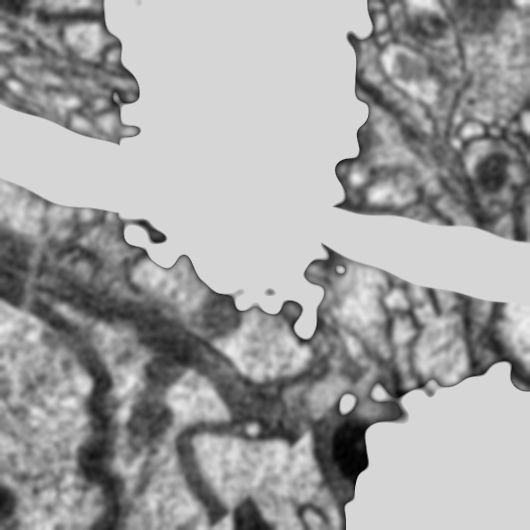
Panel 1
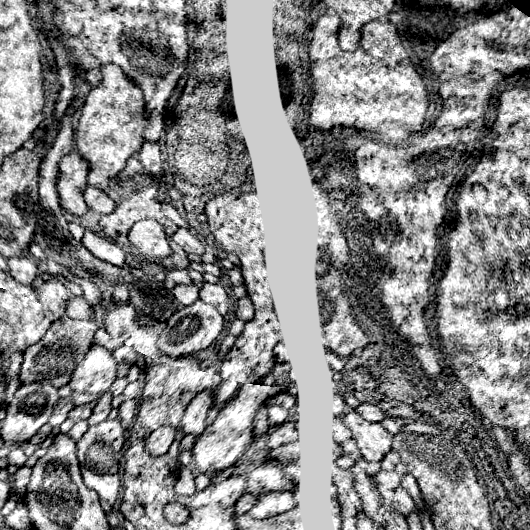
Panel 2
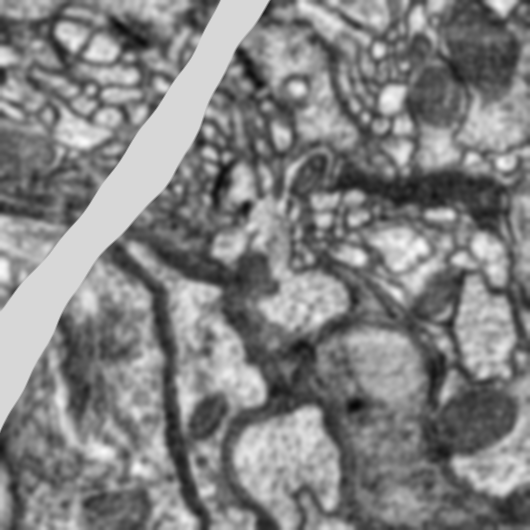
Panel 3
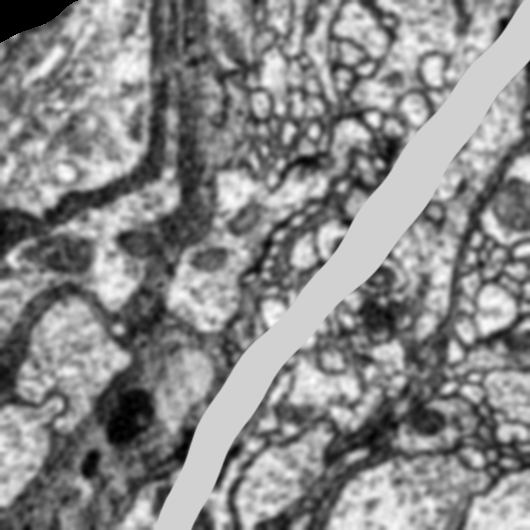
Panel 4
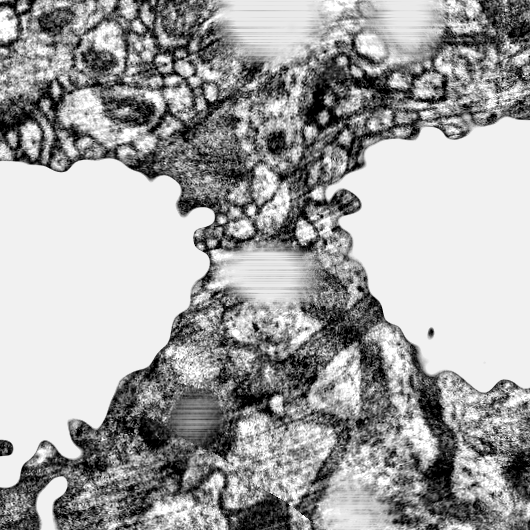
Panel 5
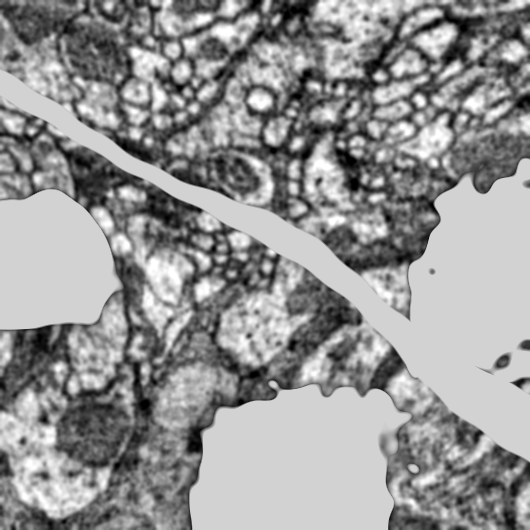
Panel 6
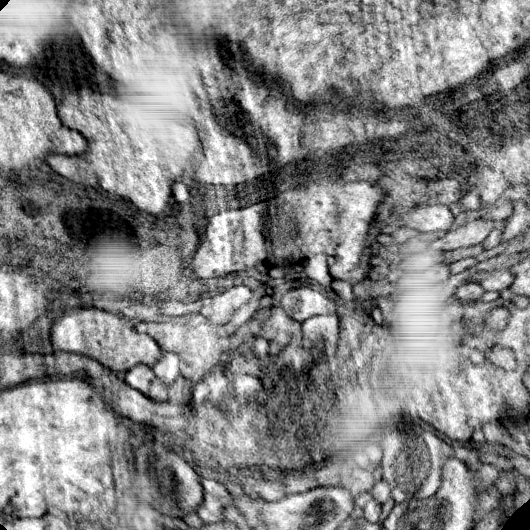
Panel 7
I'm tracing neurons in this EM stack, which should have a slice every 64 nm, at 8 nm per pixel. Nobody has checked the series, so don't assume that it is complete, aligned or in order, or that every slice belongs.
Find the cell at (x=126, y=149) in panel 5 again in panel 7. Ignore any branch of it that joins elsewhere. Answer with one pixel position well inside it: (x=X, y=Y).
(x=270, y=491)

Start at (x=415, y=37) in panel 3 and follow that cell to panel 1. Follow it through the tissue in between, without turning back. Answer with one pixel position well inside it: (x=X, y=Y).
(x=427, y=19)

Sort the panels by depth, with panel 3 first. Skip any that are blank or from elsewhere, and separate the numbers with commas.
3, 6, 2, 4, 1, 7, 5

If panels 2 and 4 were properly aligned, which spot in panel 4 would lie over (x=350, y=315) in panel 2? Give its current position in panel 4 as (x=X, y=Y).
(x=220, y=209)

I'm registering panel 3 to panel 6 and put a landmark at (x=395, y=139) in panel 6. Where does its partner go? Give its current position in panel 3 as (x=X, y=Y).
(x=118, y=126)

